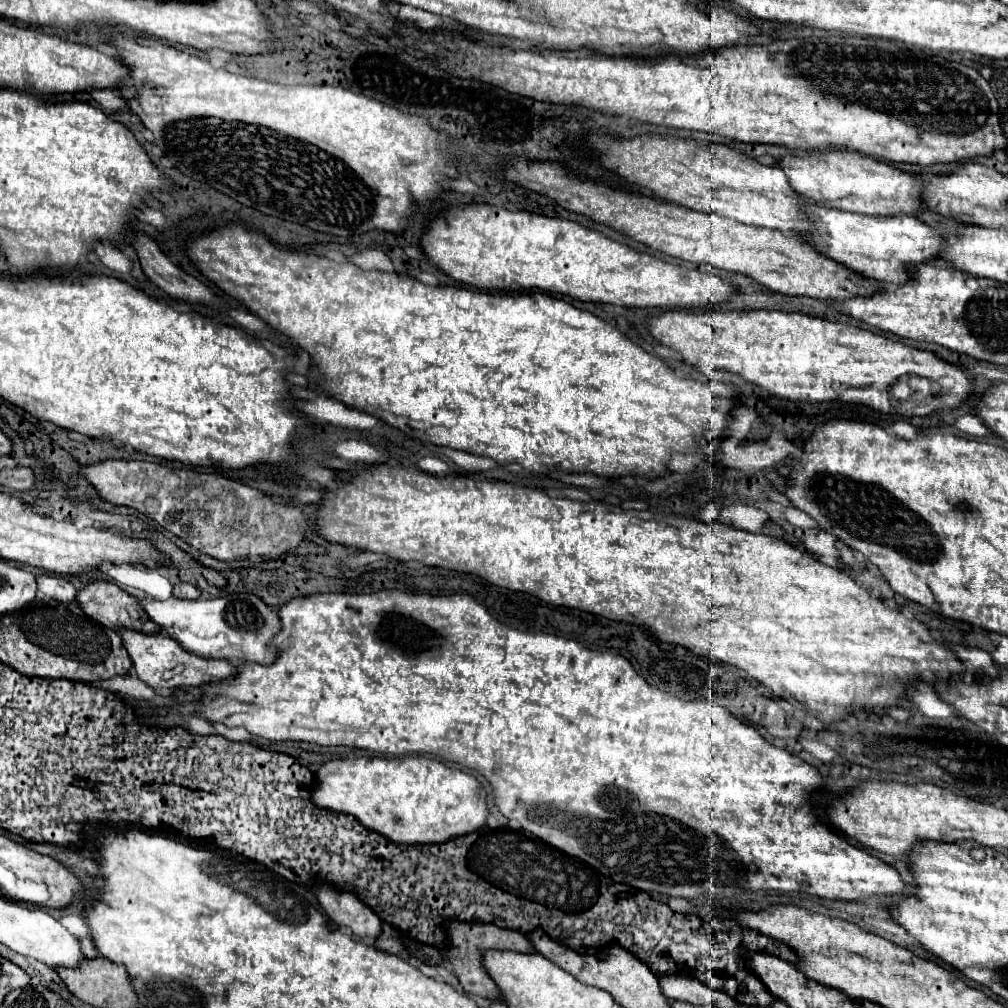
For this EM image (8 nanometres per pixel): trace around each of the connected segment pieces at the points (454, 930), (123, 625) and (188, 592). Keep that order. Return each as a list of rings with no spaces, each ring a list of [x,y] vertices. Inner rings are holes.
[[[458,921],[448,923],[446,929],[448,929],[450,941],[452,941],[452,947],[448,949],[448,959],[454,965],[454,973],[460,979],[460,985],[464,987],[466,993],[472,993],[472,995],[478,995],[484,999],[492,999],[492,1001],[504,1001],[504,995],[496,987],[496,983],[492,981],[492,977],[488,975],[488,971],[484,967],[484,951],[488,951],[488,949],[516,951],[516,953],[534,953],[536,951],[524,933],[512,931],[512,929],[500,929],[500,927],[486,925],[486,923],[458,923]]]
[[[88,583],[84,589],[78,591],[78,605],[84,609],[86,615],[96,619],[104,627],[112,627],[116,631],[134,629],[146,635],[156,635],[162,631],[160,625],[148,619],[140,601],[114,583]]]
[[[180,581],[180,583],[174,585],[174,593],[172,595],[174,597],[182,597],[182,599],[198,599],[200,597],[200,591],[194,585]]]

